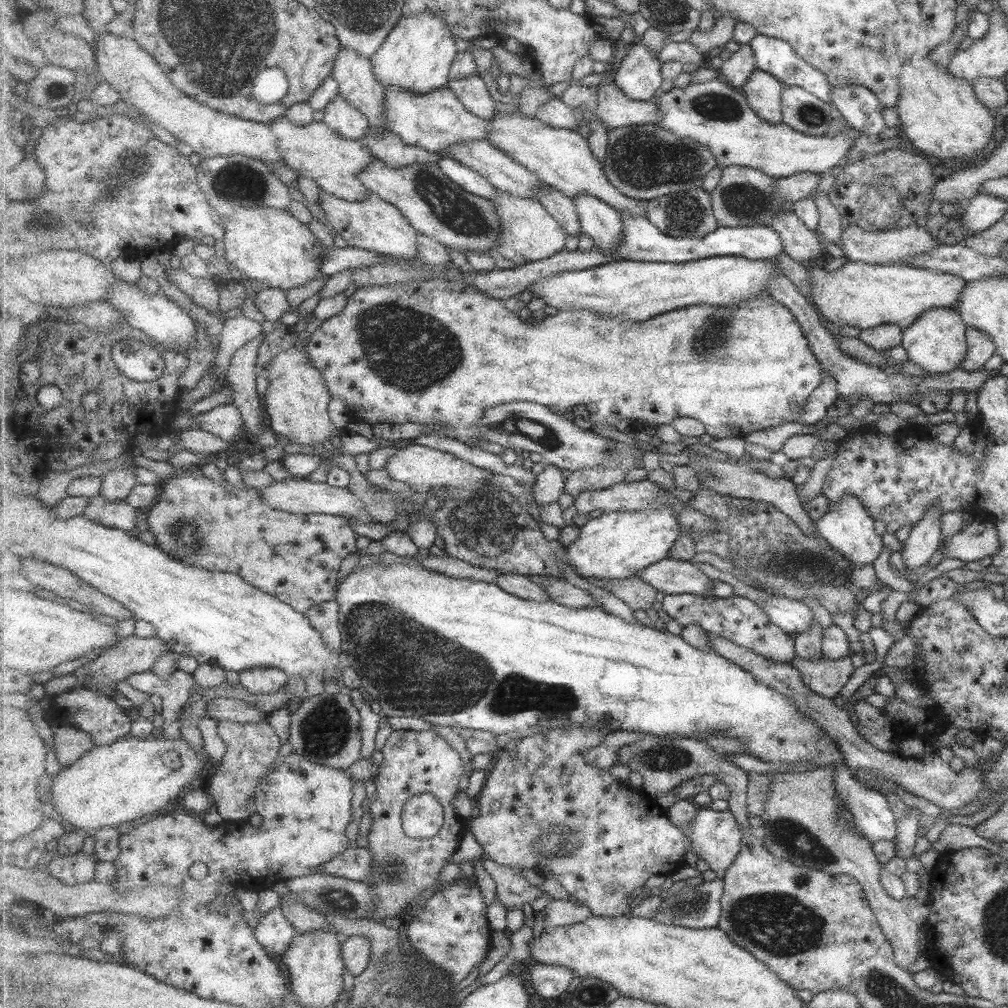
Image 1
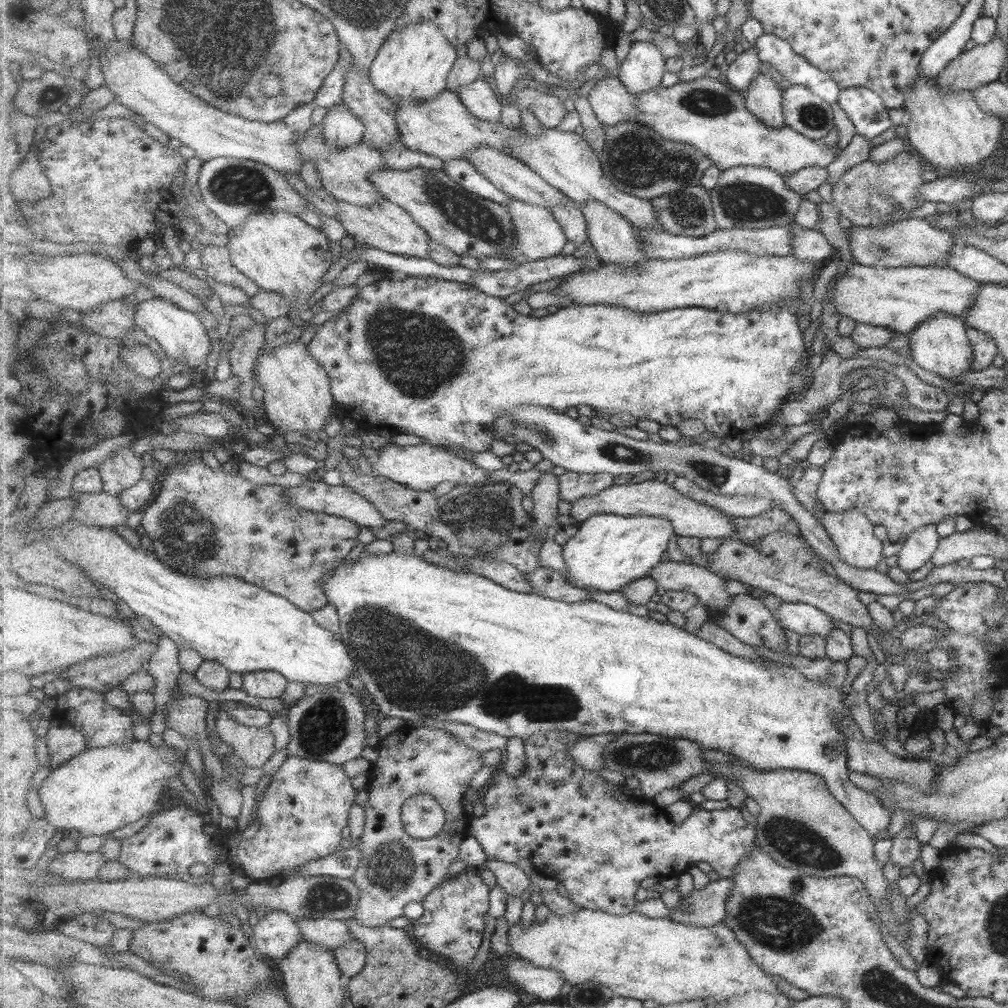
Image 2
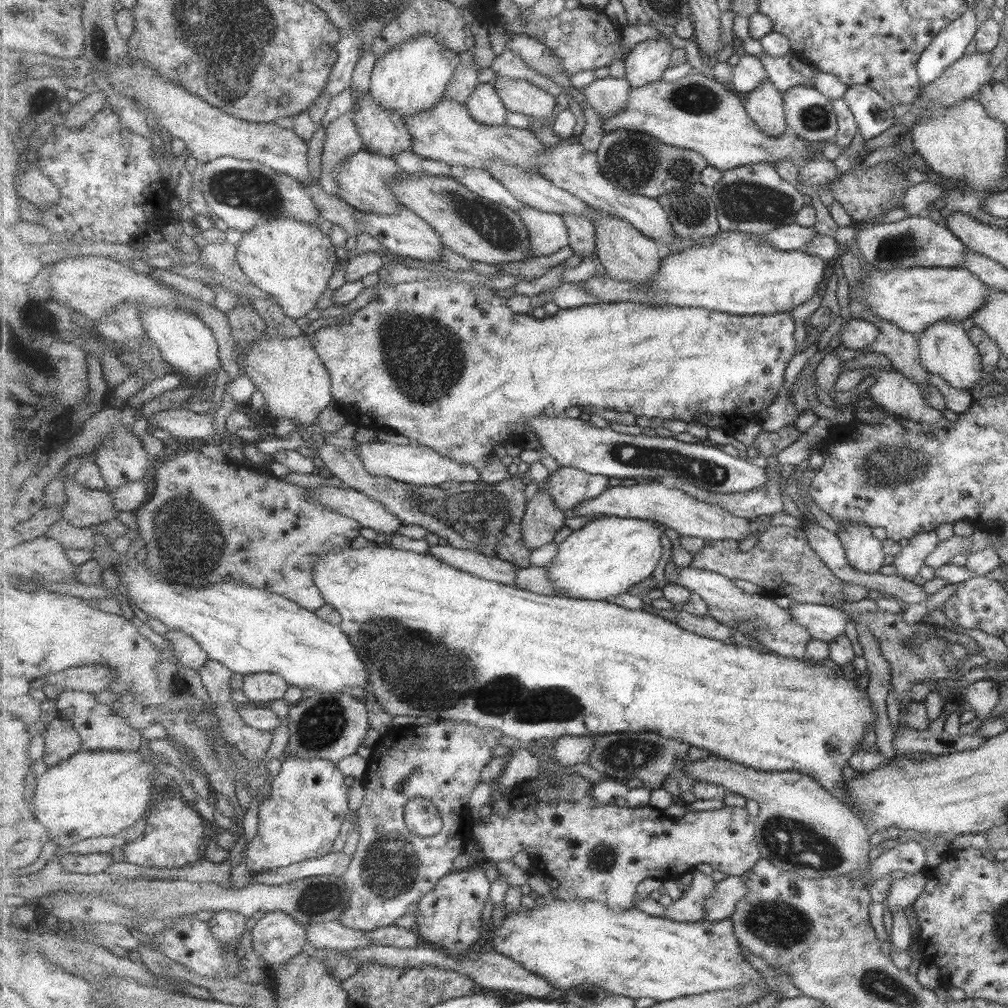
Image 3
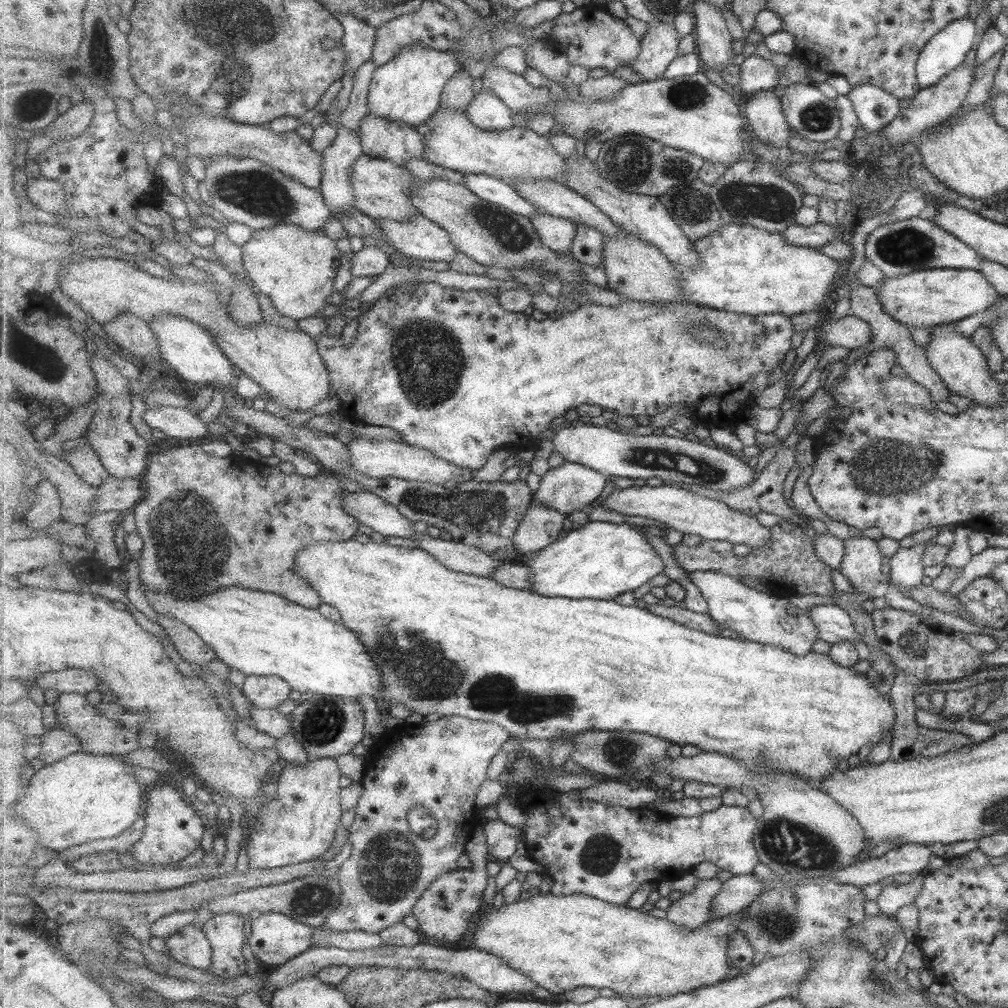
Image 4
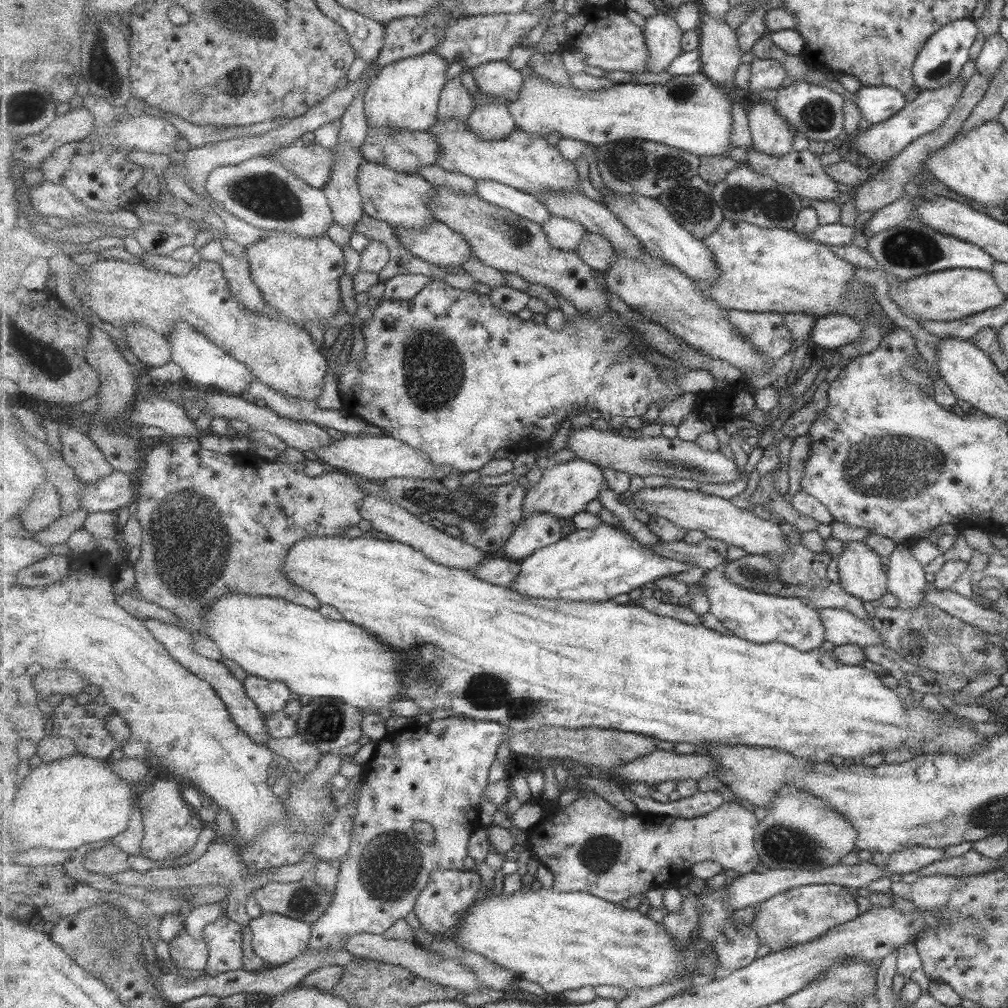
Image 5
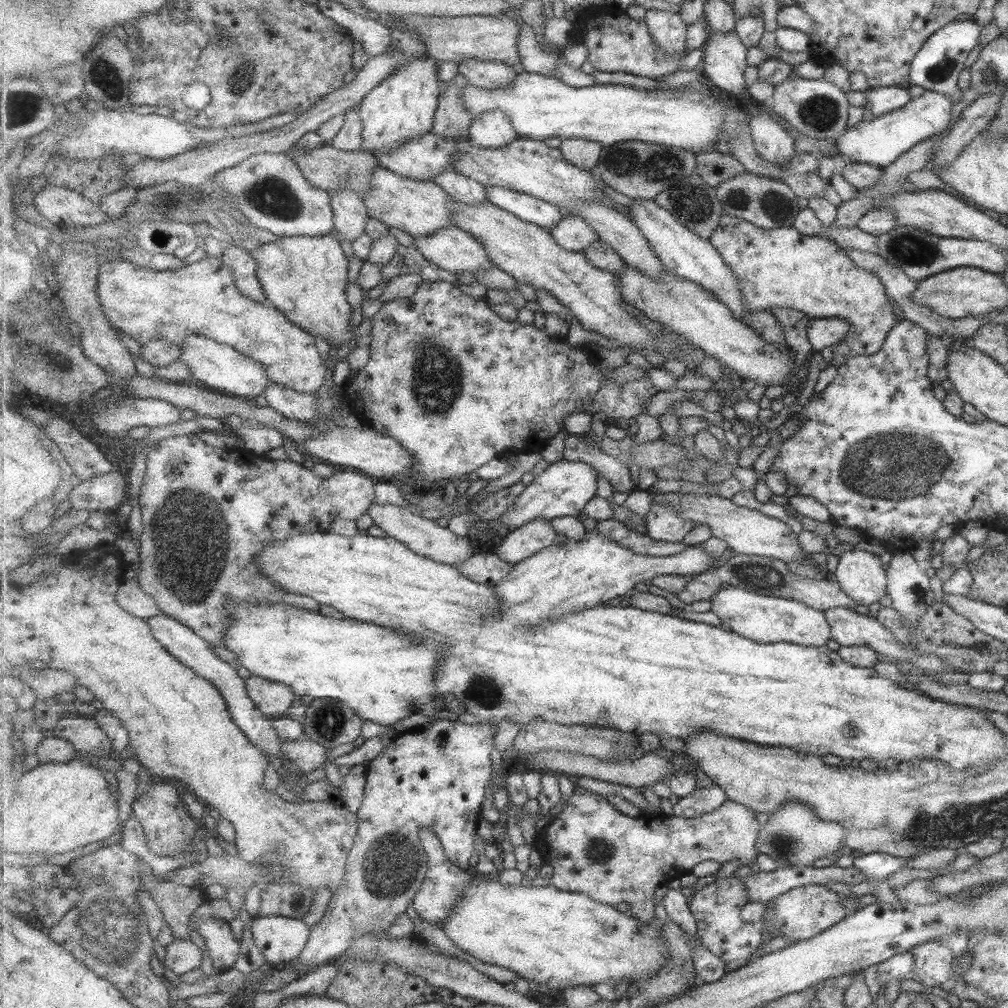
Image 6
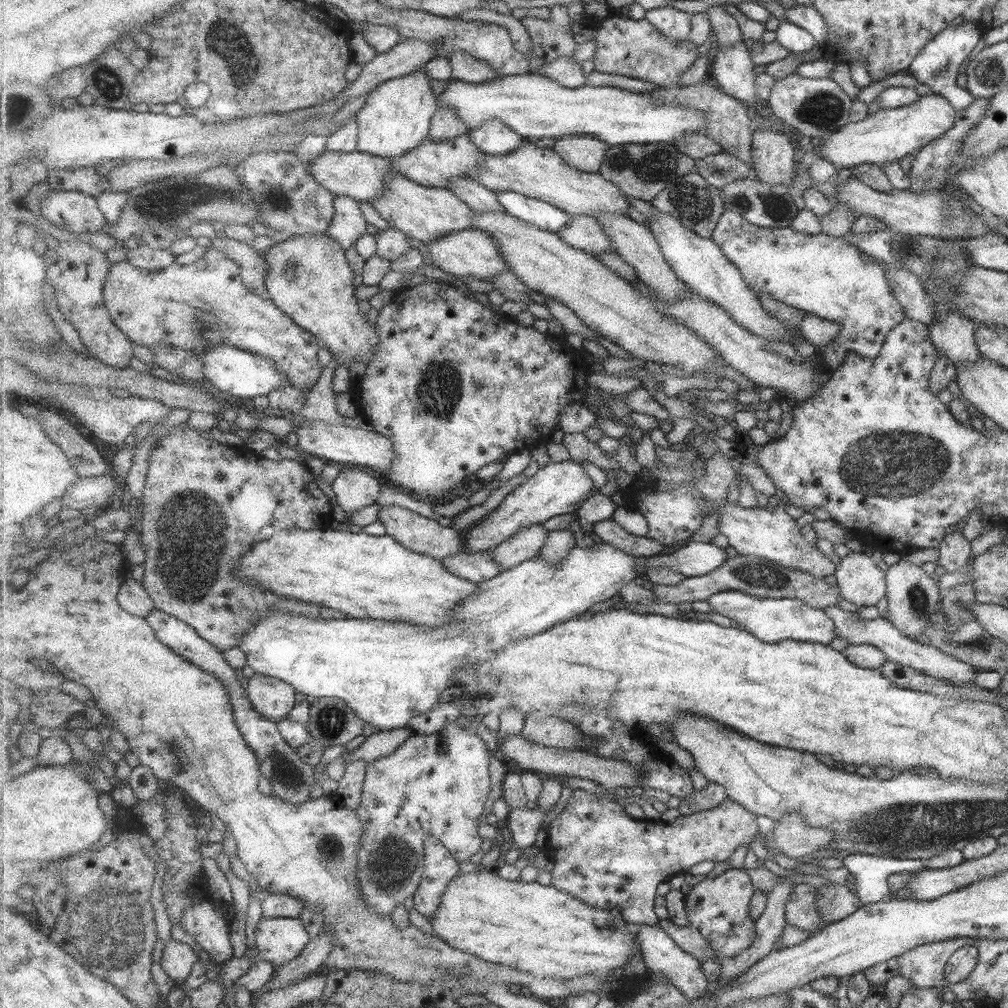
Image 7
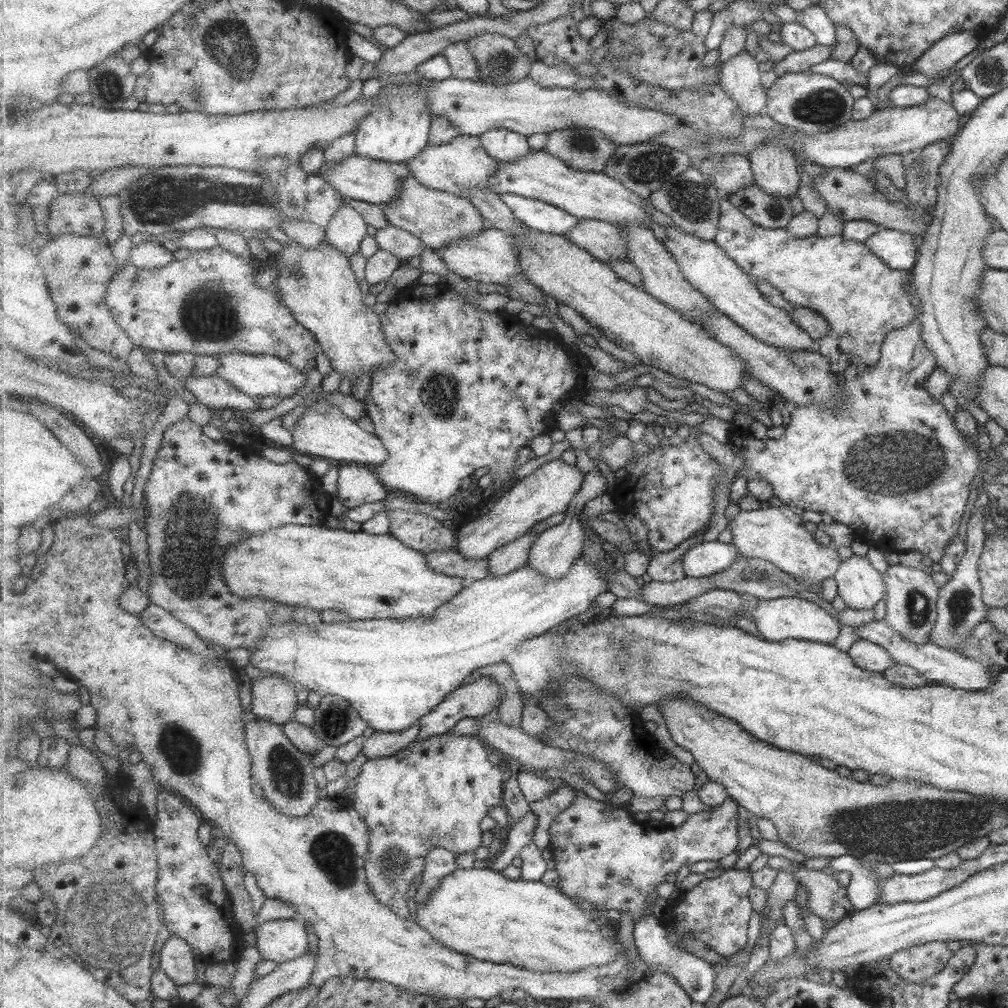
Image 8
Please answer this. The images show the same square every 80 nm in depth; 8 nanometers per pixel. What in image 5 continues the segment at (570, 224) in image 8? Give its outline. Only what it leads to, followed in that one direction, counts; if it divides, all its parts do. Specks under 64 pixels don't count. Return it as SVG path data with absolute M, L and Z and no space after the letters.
M476 180L476 194L487 202L508 208L511 212L540 225L552 217L549 209L531 192L517 190L502 182Z

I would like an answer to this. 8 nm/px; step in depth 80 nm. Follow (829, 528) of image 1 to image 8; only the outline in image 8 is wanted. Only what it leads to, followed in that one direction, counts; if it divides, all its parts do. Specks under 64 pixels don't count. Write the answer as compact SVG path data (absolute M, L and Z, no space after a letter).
M852 554L845 559L837 572L836 594L847 608L853 610L869 610L873 608L885 594L885 585L879 572L875 572L865 557Z

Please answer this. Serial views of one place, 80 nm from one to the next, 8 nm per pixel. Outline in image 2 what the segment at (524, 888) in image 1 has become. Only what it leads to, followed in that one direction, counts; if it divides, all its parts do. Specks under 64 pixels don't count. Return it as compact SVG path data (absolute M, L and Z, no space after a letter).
M493 859L488 860L484 868L494 874L499 887L507 894L507 898L523 896L531 888L529 875L518 868L517 864L505 864L498 859Z

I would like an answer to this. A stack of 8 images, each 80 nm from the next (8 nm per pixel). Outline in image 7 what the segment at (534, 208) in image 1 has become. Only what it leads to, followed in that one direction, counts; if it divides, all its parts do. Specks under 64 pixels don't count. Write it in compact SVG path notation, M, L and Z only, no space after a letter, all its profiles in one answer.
M572 215L570 223L557 233L569 246L585 250L597 258L602 252L615 251L601 223L591 215Z

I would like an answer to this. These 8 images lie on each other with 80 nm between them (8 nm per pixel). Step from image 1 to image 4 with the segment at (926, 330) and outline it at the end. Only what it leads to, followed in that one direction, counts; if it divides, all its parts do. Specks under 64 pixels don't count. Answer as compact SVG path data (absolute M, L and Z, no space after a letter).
M949 324L935 325L930 328L929 342L923 349L925 359L929 367L943 382L943 385L950 393L968 398L972 403L985 406L987 408L1001 408L1001 396L999 396L999 386L989 378L990 366L986 356L983 356L979 348L975 347L970 337L966 337L955 327Z

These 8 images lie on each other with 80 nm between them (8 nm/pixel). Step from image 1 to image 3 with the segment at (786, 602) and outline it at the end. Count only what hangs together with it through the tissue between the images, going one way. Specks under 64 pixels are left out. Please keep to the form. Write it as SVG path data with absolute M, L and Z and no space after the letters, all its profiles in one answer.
M795 603L789 606L793 621L797 621L811 639L828 643L834 636L844 634L849 618L843 611L823 604Z

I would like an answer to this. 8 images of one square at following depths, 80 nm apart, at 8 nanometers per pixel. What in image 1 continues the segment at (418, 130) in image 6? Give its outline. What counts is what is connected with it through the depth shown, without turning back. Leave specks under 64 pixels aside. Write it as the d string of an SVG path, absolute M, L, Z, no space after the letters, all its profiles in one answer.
M419 12L417 16L403 17L371 58L377 78L386 88L400 86L412 93L427 94L447 87L453 63L458 57L454 35L439 16Z

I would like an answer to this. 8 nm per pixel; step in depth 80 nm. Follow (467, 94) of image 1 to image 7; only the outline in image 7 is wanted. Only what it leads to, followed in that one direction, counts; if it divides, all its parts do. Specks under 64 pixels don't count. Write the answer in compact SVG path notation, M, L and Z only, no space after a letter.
M491 119L476 129L469 130L471 141L481 149L484 154L504 155L519 150L525 144L523 135L517 134L506 122Z

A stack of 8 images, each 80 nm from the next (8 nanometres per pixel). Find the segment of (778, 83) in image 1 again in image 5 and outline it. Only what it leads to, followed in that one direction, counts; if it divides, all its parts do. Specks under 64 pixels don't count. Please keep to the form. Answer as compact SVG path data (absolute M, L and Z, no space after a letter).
M757 103L747 116L752 143L757 151L776 157L793 152L794 129L775 103Z

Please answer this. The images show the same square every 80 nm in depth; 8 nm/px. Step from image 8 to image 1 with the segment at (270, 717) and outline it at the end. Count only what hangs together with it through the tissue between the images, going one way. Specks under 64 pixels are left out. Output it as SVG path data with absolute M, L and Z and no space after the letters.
M277 667L252 668L239 674L239 680L251 693L269 694L287 686L290 677L284 670Z

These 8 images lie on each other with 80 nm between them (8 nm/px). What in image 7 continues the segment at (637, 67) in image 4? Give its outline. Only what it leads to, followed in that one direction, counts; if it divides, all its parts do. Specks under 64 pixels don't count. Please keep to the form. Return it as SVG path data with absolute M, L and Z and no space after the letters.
M671 7L653 9L648 12L646 19L657 30L666 34L669 38L684 42L691 32L691 17L681 10L675 10Z

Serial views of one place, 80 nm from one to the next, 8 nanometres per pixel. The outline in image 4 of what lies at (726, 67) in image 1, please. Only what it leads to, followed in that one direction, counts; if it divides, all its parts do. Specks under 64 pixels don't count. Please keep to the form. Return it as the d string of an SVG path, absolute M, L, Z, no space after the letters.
M751 55L740 66L739 85L744 93L752 95L769 91L778 85L778 70L770 60Z

